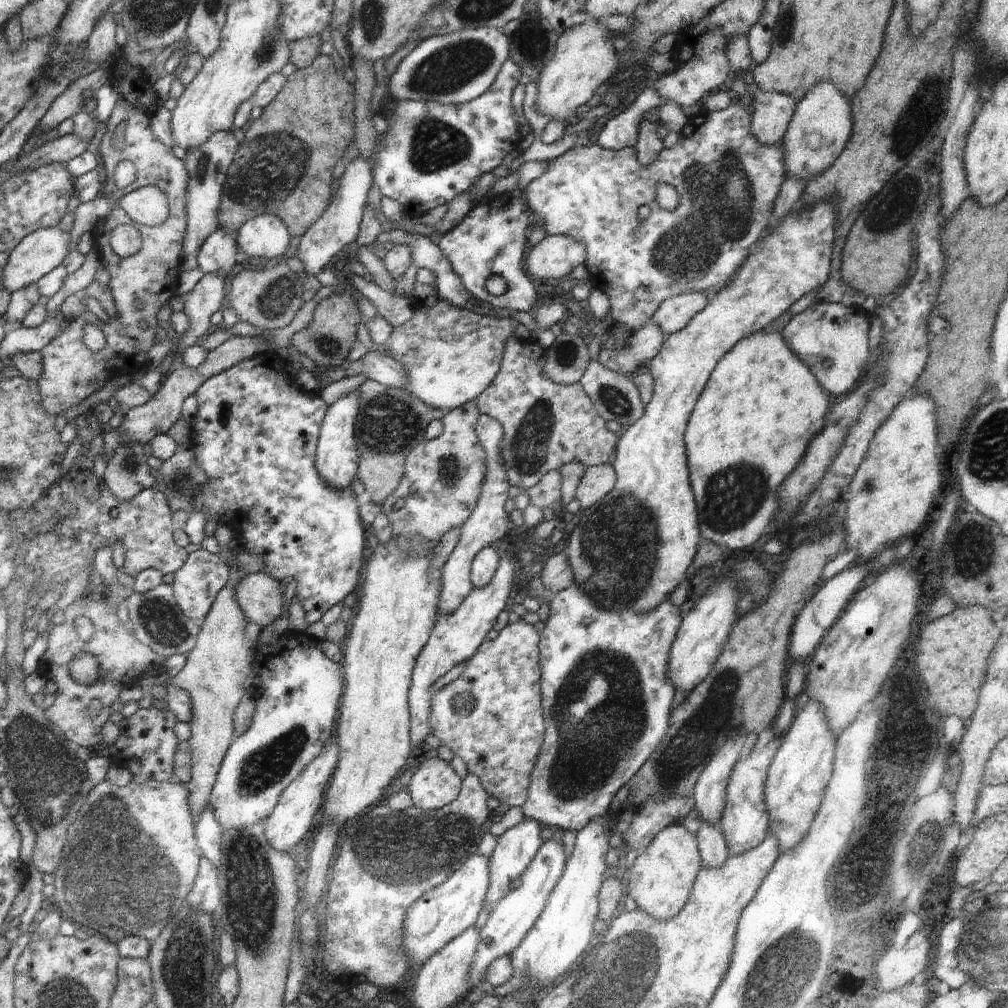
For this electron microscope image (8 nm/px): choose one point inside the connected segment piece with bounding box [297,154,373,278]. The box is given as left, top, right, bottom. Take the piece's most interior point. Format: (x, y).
(338, 227)

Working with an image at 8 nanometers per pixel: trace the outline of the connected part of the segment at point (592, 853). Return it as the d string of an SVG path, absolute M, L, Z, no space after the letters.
M610 814L608 824L604 819L593 820L577 832L574 852L565 864L560 880L552 889L539 920L536 920L520 946L509 955L514 974L503 986L494 987L498 999L520 990L525 981L534 981L542 989L554 983L590 946L600 925L597 896L605 880L602 875L609 868L604 858L609 848L607 835L613 831L615 816Z

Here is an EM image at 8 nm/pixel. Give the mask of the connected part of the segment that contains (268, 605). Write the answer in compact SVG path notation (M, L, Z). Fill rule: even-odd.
M256 572L246 574L238 584L236 600L244 616L251 622L259 623L263 627L274 624L276 620L284 618L284 594L280 592L280 582L267 573Z

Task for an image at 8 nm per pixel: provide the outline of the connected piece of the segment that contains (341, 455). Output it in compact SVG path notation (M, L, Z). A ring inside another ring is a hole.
M357 388L344 397L339 398L334 404L327 406L326 415L320 426L315 468L317 469L318 476L320 476L326 484L330 484L332 488L350 487L350 484L352 484L352 481L356 478L359 460L359 444L354 435L354 422L356 422L356 416L358 416L358 412L360 412L360 405L362 404L361 396L360 389Z

